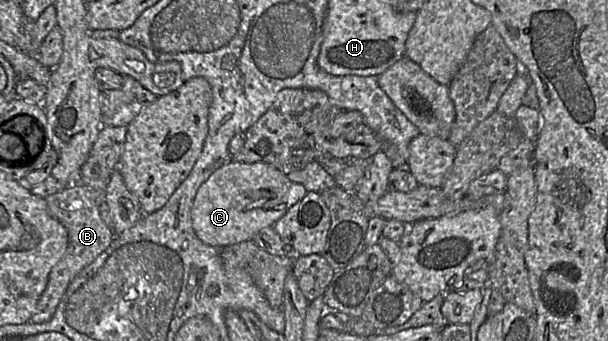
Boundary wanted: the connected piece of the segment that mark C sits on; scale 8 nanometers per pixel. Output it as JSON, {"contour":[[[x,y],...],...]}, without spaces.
{"contour":[[[229,160],[228,163],[224,164],[216,171],[214,171],[210,177],[200,186],[193,201],[191,209],[191,220],[193,229],[197,237],[205,244],[212,247],[222,248],[233,244],[238,244],[246,240],[251,240],[258,232],[264,228],[273,228],[274,224],[281,219],[286,212],[298,201],[300,201],[307,194],[305,187],[299,183],[292,182],[289,180],[286,174],[282,173],[274,166],[265,162],[255,163],[240,163]]]}

